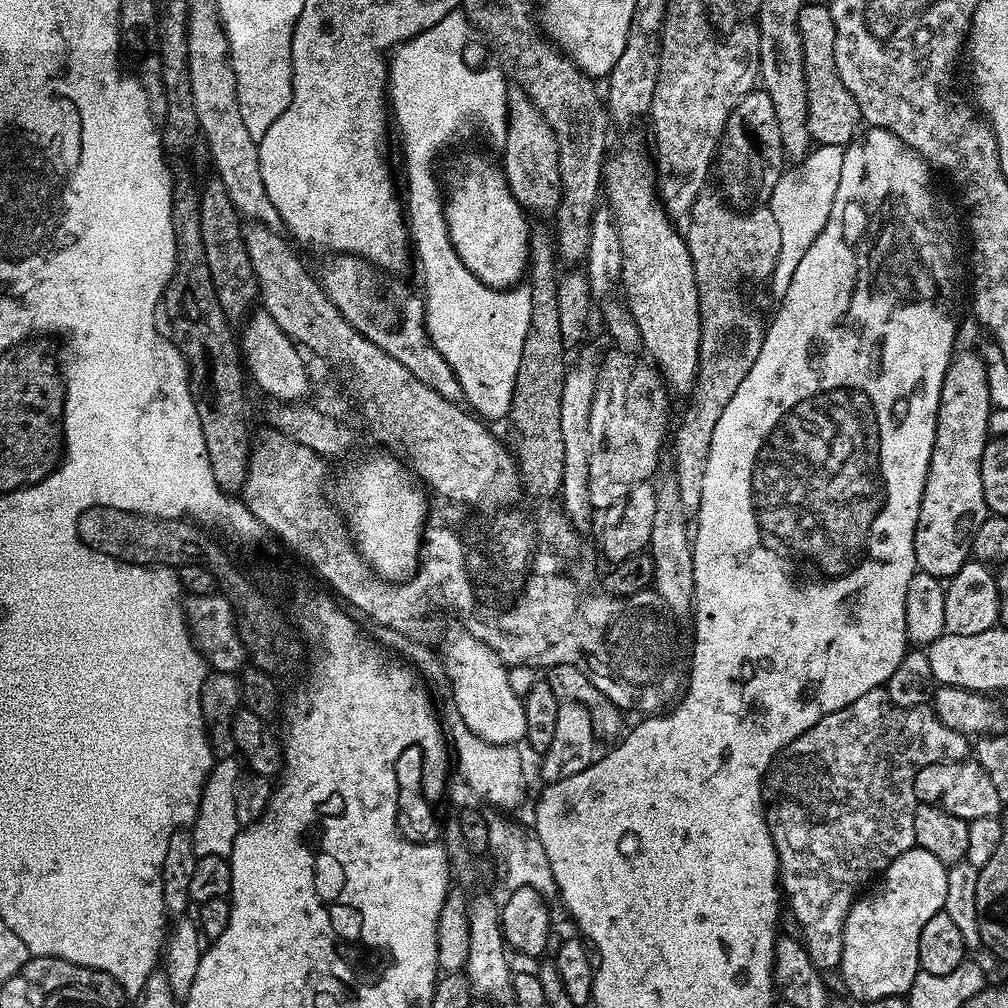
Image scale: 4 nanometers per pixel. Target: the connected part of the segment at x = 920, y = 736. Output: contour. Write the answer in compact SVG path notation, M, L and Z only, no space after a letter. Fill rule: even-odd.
M875 688L870 694L862 694L858 702L826 714L822 722L794 738L773 760L764 777L768 829L778 854L782 892L787 907L788 904L792 907L792 916L800 927L799 935L813 966L821 970L839 969L844 923L853 902L898 854L915 845L914 814L918 801L914 778L918 770L931 764L963 760L969 752L969 737L950 730L931 707L903 708L890 702L884 688Z

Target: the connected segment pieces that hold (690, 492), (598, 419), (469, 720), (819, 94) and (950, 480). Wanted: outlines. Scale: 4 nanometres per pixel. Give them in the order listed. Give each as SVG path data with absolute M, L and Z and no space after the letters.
M710 192L700 193L686 220L688 253L692 255L696 282L700 285L700 349L696 384L690 393L692 401L672 440L671 467L678 482L678 498L682 498L682 506L688 514L696 513L702 502L702 477L706 475L706 458L710 458L714 426L718 426L726 402L734 398L734 390L742 386L742 378L750 374L750 366L754 366L754 358L758 358L758 350L762 350L764 341L765 321L760 321L744 305L743 298L735 292L736 282L767 281L778 262L778 249L782 246L778 222L769 208L727 208Z
M620 350L613 353L599 367L594 406L590 406L588 485L590 502L596 510L614 506L625 500L634 486L653 479L660 460L664 427L668 424L670 392L663 376L651 363L635 364L628 357L631 355Z
M459 627L445 630L442 649L442 671L452 683L450 696L456 700L459 714L473 734L485 742L519 745L526 734L526 710L521 693L516 693L508 681L509 669L490 646L471 636L467 627Z
M805 3L798 14L798 30L804 51L804 69L808 83L808 129L816 144L852 143L861 127L862 121L858 102L842 86L842 78L838 78L838 66L834 62L834 18L830 14L827 3Z
M957 351L948 363L946 374L942 378L942 394L936 415L936 433L934 434L934 450L930 454L930 466L926 474L926 486L922 490L922 506L918 510L918 526L914 534L914 554L917 569L931 576L951 578L960 567L972 556L972 543L978 526L990 513L986 506L986 498L982 494L982 450L988 445L988 419L994 415L990 386L988 385L988 368L979 351Z

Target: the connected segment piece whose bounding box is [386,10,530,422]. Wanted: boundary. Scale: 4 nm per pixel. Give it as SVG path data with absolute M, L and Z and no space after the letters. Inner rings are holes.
M457 10L446 14L446 18L442 18L442 22L438 22L434 26L430 26L430 30L426 30L422 34L418 34L412 40L399 45L391 53L390 63L388 64L388 87L386 89L386 99L390 105L390 120L394 125L394 132L400 135L400 152L404 155L404 184L402 180L402 204L406 209L406 223L410 233L411 243L414 245L414 260L420 263L420 276L424 279L424 304L422 311L424 323L427 325L427 334L432 343L435 344L438 353L442 354L442 358L446 360L453 368L454 374L460 383L463 395L466 397L467 403L473 404L475 411L479 413L485 421L500 420L509 415L512 411L512 395L514 394L514 386L518 378L518 370L522 362L522 346L526 342L526 330L530 330L530 294L528 288L524 286L516 286L511 290L501 290L491 288L481 282L478 278L474 278L474 274L470 274L470 270L466 270L466 266L458 258L458 254L454 250L454 246L448 237L448 223L444 217L444 200L442 199L442 188L436 185L436 172L432 167L436 164L436 155L443 148L451 146L455 140L460 140L463 136L468 136L475 130L476 124L485 124L486 127L492 128L496 123L503 121L508 115L508 90L509 81L506 79L505 73L499 72L496 68L488 65L489 49L486 47L486 41L479 32L473 28L472 23L464 16L463 11Z

